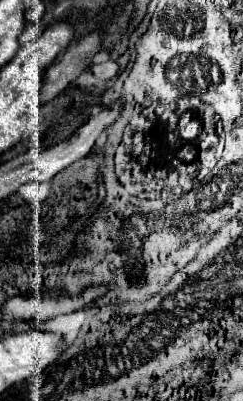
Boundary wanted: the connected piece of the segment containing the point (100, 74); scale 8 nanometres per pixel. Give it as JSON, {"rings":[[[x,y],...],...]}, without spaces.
{"rings":[[[108,59],[108,61],[104,61],[104,63],[94,63],[94,65],[90,67],[90,71],[92,71],[92,75],[94,75],[96,79],[106,81],[106,79],[110,79],[110,77],[114,77],[114,75],[118,73],[118,65]]]}

